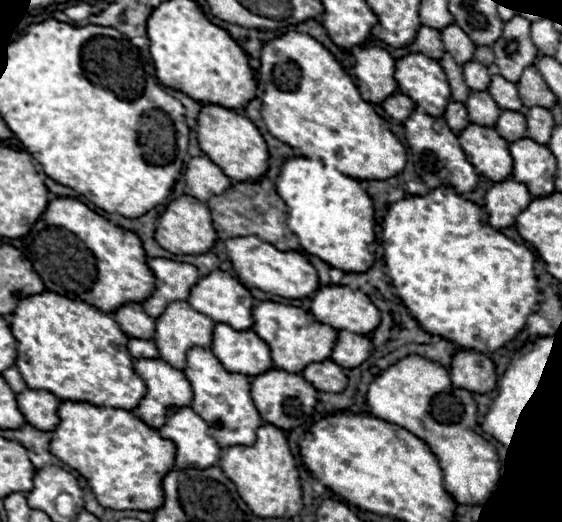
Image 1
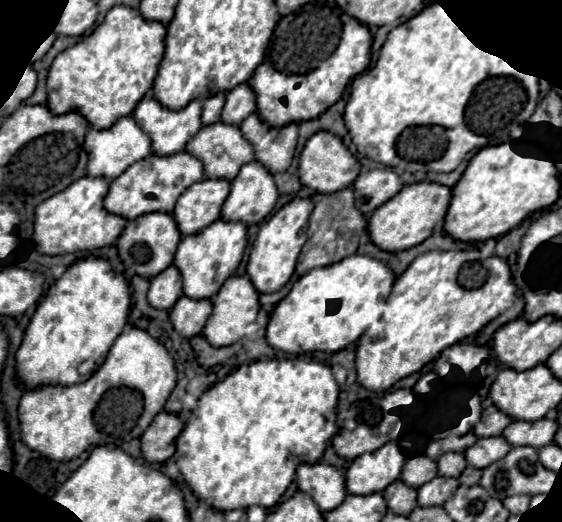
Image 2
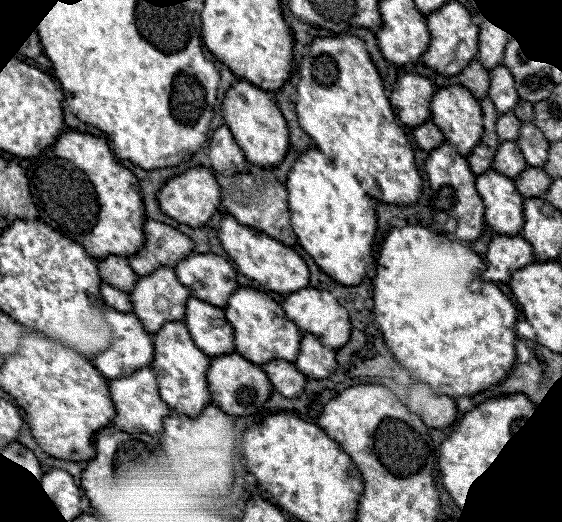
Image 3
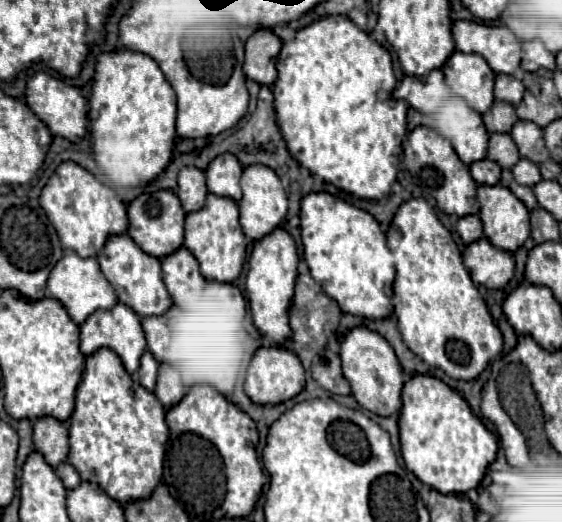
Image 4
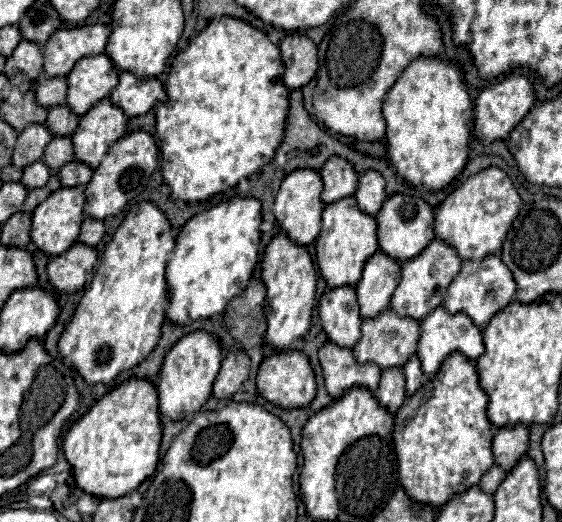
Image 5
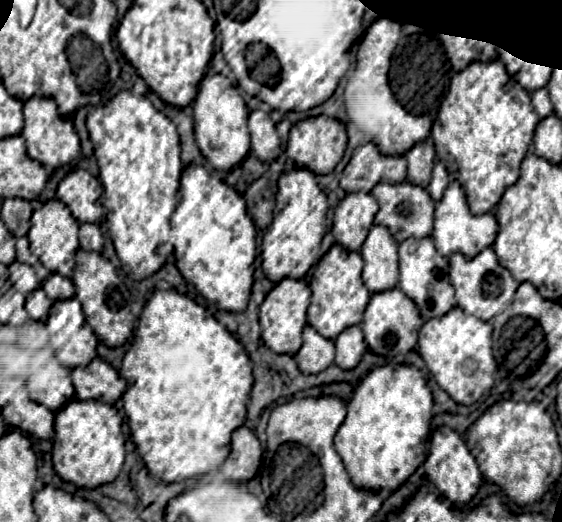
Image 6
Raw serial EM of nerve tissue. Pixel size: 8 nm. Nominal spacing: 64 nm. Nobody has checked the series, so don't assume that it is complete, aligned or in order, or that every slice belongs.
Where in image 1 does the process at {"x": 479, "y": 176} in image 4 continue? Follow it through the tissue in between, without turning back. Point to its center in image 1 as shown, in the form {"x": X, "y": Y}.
{"x": 456, "y": 116}

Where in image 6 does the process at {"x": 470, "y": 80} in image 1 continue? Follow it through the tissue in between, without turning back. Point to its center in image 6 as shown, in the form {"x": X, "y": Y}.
{"x": 24, "y": 276}

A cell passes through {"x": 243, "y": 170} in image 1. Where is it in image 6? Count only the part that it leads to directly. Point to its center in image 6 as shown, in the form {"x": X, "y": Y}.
{"x": 221, "y": 118}

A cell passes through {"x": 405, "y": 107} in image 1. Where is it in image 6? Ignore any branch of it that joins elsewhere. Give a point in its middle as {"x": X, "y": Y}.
{"x": 90, "y": 239}

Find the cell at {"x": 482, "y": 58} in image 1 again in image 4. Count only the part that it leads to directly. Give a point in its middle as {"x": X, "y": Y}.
{"x": 549, "y": 170}

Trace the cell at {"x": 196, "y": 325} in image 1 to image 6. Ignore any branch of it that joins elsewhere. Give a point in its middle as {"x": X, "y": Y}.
{"x": 407, "y": 210}

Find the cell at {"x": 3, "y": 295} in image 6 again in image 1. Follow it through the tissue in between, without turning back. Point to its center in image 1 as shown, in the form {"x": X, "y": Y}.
{"x": 506, "y": 95}

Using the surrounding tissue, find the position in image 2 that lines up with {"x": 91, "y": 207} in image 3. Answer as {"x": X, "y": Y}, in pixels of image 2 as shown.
{"x": 301, "y": 64}

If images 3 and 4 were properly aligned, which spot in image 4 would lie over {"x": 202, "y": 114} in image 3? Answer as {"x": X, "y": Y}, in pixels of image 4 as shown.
{"x": 345, "y": 415}

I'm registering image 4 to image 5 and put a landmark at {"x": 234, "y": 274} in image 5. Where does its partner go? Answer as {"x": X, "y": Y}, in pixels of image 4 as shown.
{"x": 327, "y": 274}

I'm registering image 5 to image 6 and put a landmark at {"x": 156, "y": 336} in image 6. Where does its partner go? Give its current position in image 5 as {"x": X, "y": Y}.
{"x": 181, "y": 156}

